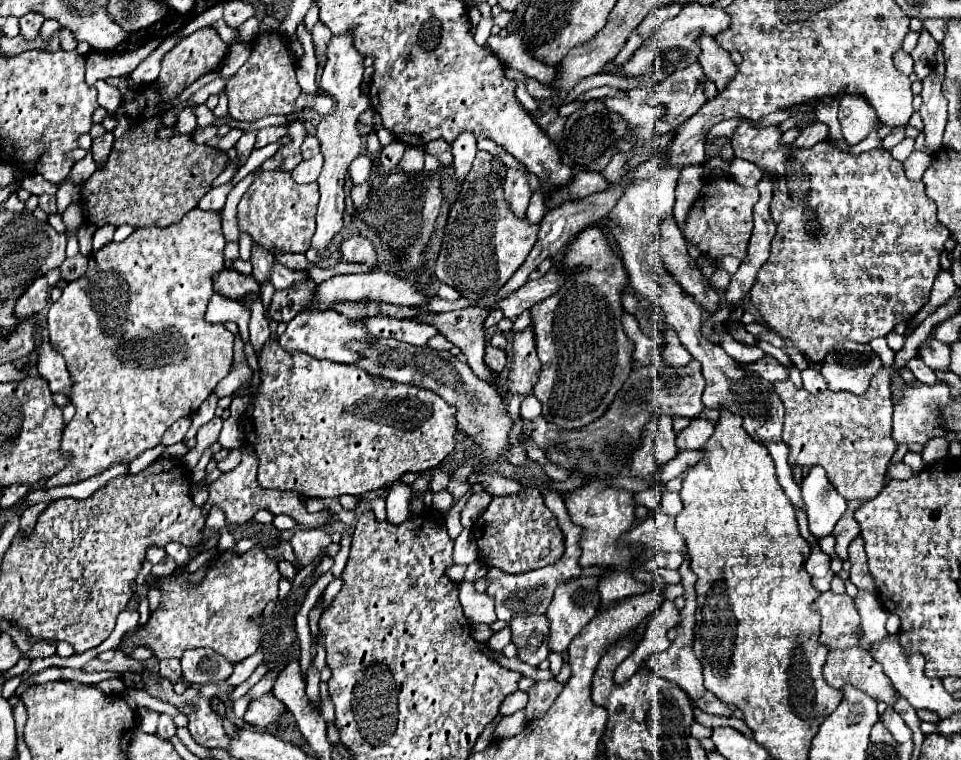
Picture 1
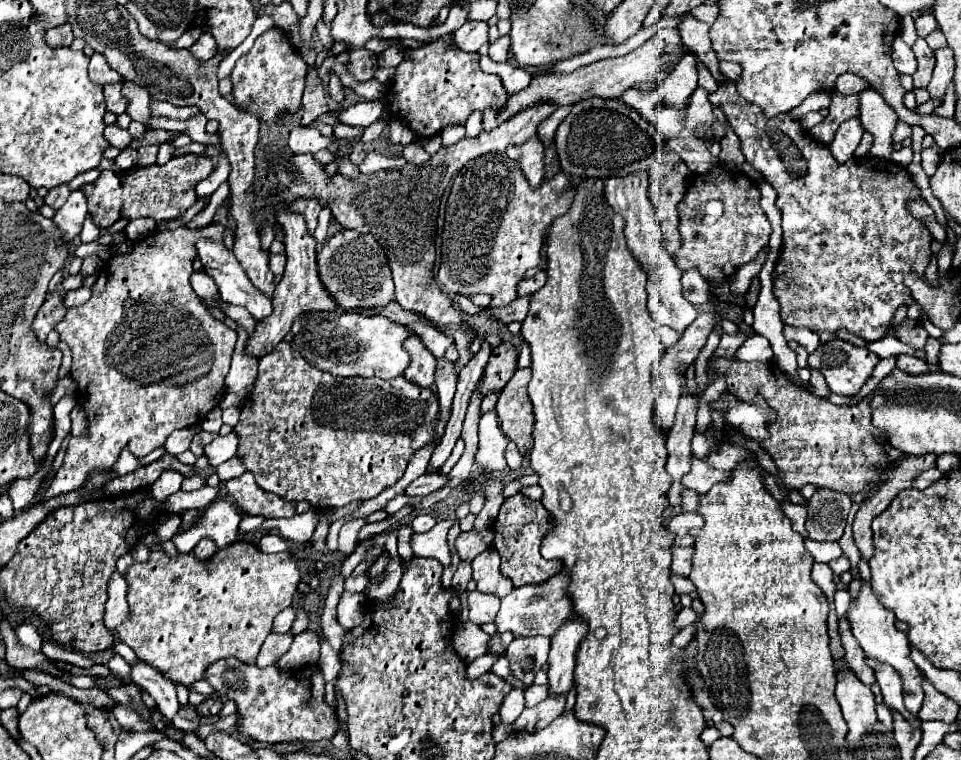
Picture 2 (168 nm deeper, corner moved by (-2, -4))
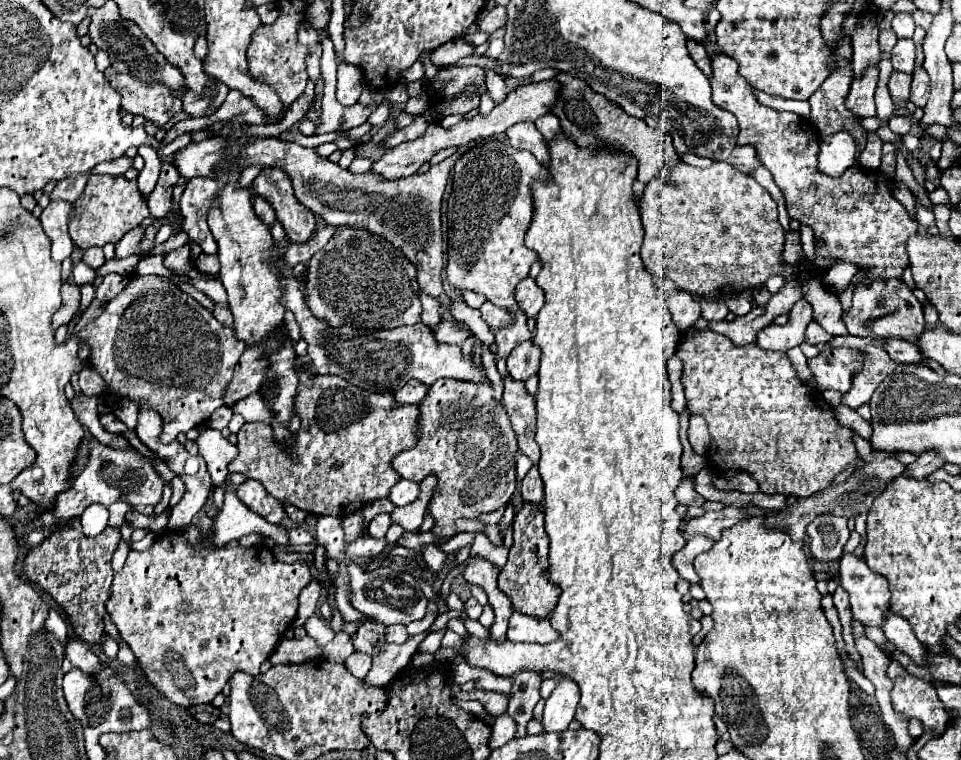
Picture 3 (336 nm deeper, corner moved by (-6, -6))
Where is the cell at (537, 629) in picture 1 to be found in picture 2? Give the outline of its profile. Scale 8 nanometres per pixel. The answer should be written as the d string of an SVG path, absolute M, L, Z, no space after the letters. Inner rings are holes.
M519 637L505 651L511 663L509 669L514 677L523 682L526 689L533 685L535 674L543 667L543 663L547 663L551 649L549 643L549 637Z

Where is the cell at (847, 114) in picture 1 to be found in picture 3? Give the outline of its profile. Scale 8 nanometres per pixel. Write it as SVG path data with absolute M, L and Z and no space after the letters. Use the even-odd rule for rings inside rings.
M839 131L825 137L819 151L819 169L823 173L829 173L831 177L843 175L847 167L853 167L857 149L859 143L847 131Z

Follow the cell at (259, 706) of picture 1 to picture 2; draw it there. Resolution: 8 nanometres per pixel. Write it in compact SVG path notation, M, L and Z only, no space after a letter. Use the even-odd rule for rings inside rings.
M221 659L207 669L207 681L221 699L237 703L237 729L261 743L289 743L289 741L321 741L331 739L339 731L335 707L325 703L325 679L317 665L307 669L279 671L277 665L259 669L245 665L239 659Z

